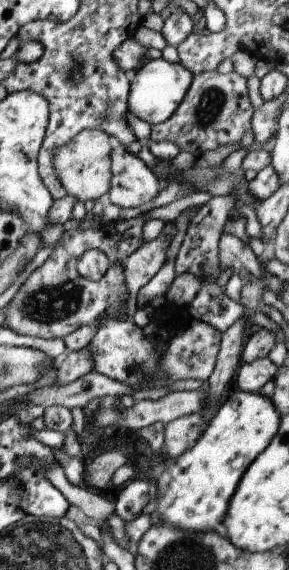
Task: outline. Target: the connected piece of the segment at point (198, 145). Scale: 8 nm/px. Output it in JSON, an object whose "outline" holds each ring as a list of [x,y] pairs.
{"outline":[[[219,71],[194,74],[190,89],[173,115],[166,121],[152,124],[149,141],[172,142],[180,151],[203,155],[220,145],[238,144],[244,149],[254,143],[252,116],[247,79],[234,71],[224,75]]]}

